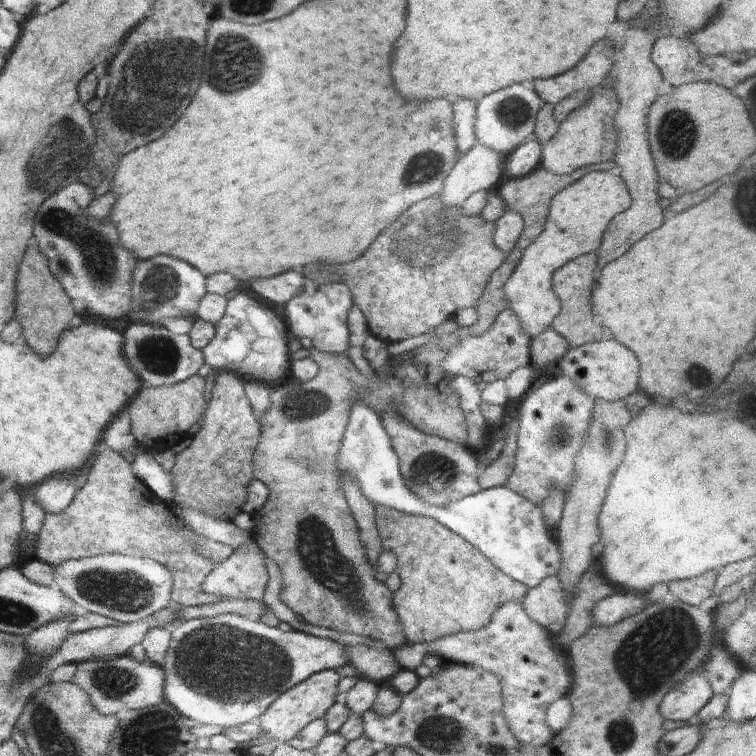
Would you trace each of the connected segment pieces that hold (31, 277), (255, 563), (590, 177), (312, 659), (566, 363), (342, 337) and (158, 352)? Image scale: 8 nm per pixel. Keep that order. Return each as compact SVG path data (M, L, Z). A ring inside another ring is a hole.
M28 248L18 268L14 304L15 318L20 320L28 344L34 350L38 350L38 354L52 354L58 336L62 334L62 330L72 328L70 321L78 314L74 308L74 301L66 295L60 282L52 276L46 256L38 248Z
M251 539L246 546L240 546L238 550L233 550L224 562L220 562L218 566L210 569L210 573L202 584L202 592L206 592L209 596L216 596L218 601L228 598L263 601L268 578L265 555L255 540Z
M590 171L566 189L557 192L550 202L544 230L523 250L521 259L504 285L510 308L518 316L522 330L533 339L551 327L561 313L559 296L552 290L552 275L564 264L582 254L595 252L610 220L628 210L632 198L616 171Z
M219 614L212 618L196 618L170 628L170 643L162 666L164 672L163 700L180 715L197 722L198 725L212 724L222 728L242 726L258 721L266 708L286 690L290 690L315 674L324 670L338 670L348 664L346 645L316 638L300 631L281 631L270 628L261 621L248 620L238 614Z
M600 340L592 344L584 344L569 350L556 362L556 367L564 374L572 378L588 396L596 400L616 402L628 398L630 394L638 392L638 372L640 364L636 356L628 348L624 348L620 342L614 340Z
M306 278L304 286L286 303L284 308L288 327L296 339L309 338L313 349L329 354L347 354L350 350L348 312L354 306L350 288L342 282L317 283Z
M133 322L124 332L123 354L143 386L174 385L192 376L205 364L201 350L194 349L187 334L176 335L164 326Z

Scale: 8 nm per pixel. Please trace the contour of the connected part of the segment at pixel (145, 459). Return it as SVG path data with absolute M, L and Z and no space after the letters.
M136 452L134 462L131 463L132 471L136 472L139 480L166 503L174 502L174 490L172 490L172 478L170 472L166 473L162 466L152 456L153 453Z

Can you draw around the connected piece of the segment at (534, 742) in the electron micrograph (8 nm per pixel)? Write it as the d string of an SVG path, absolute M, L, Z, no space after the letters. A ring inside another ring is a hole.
M510 600L510 602L500 604L500 608L492 614L492 620L480 630L459 632L456 636L432 640L432 642L426 642L426 644L416 644L414 650L420 658L426 656L426 654L438 654L444 660L458 662L458 664L472 664L472 667L492 673L500 682L502 714L504 714L504 720L508 724L508 730L512 732L514 740L518 744L524 744L524 746L532 748L547 746L546 744L552 740L553 734L545 722L546 711L552 702L558 700L558 698L566 697L566 694L572 690L572 684L574 684L572 664L570 664L570 658L568 658L566 650L560 652L556 648L554 636L526 616L520 600Z

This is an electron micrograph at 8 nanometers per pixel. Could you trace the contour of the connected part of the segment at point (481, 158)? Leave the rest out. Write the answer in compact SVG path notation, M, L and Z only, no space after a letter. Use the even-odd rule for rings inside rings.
M476 140L448 173L441 194L438 195L441 202L461 206L471 194L488 191L491 186L496 186L506 156Z

